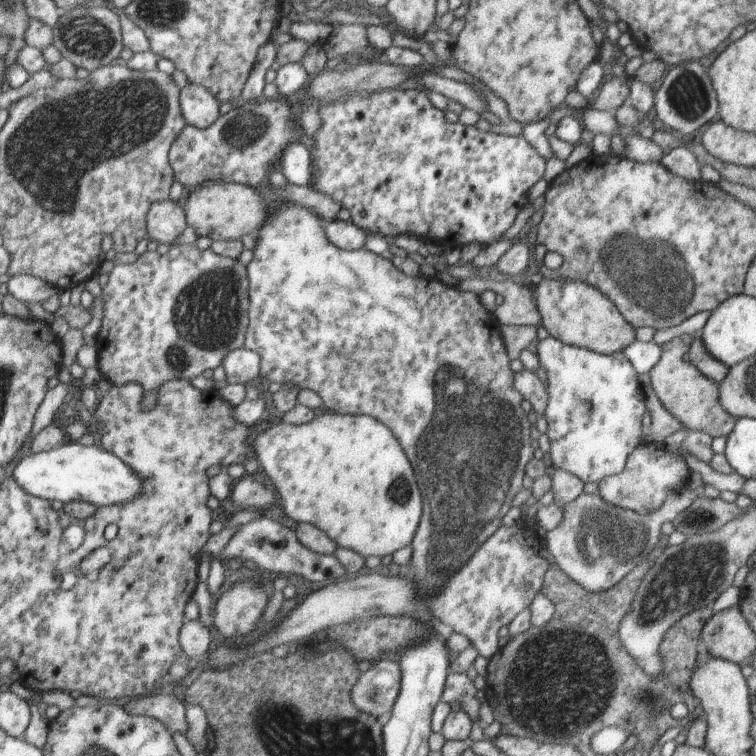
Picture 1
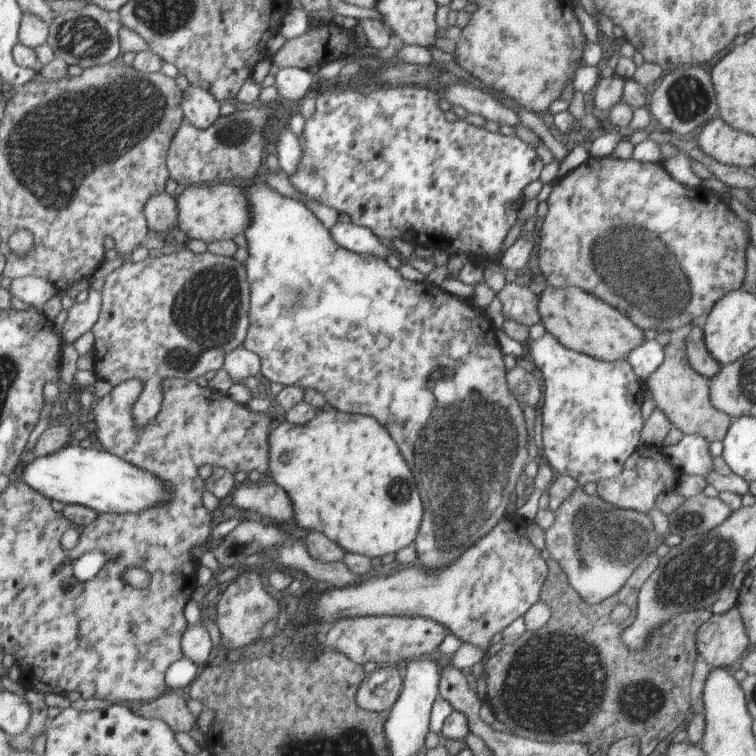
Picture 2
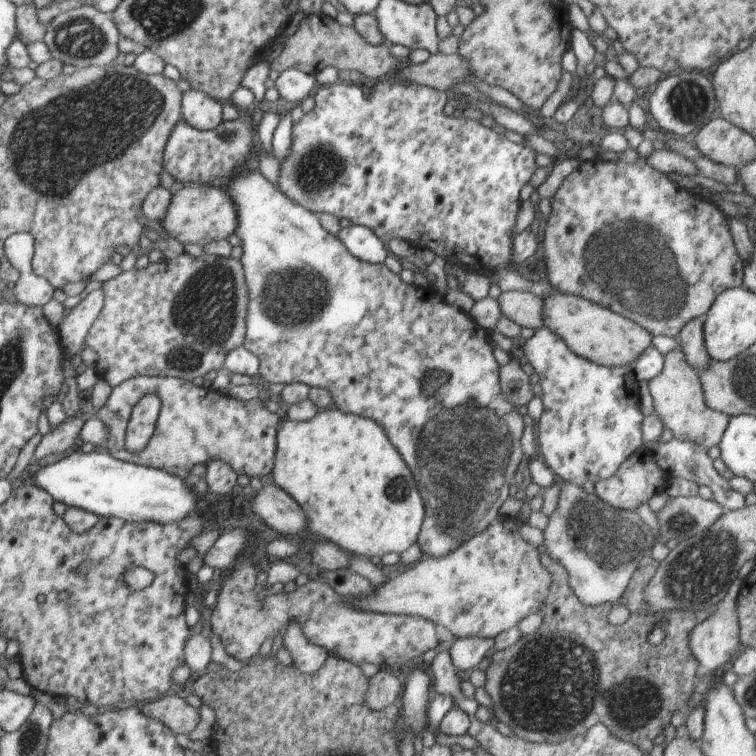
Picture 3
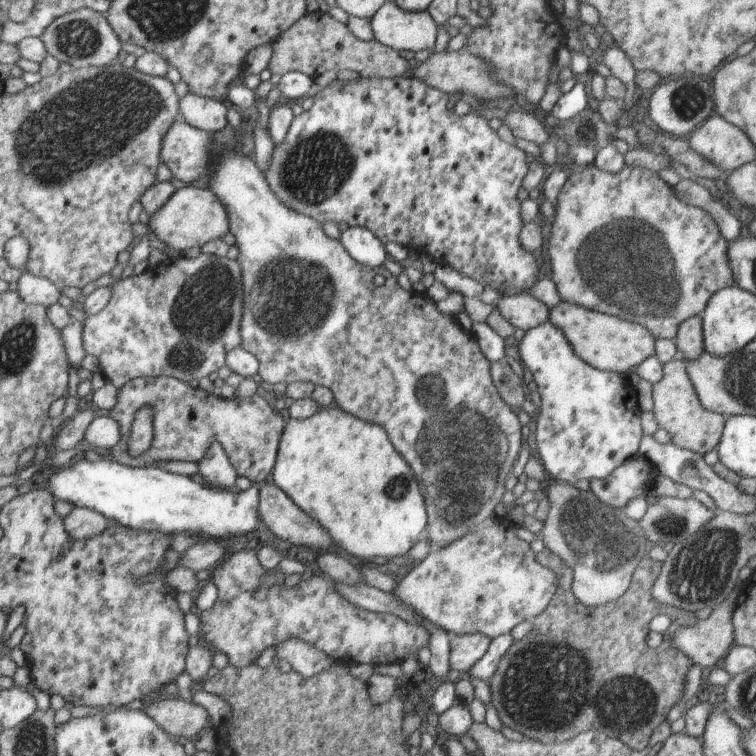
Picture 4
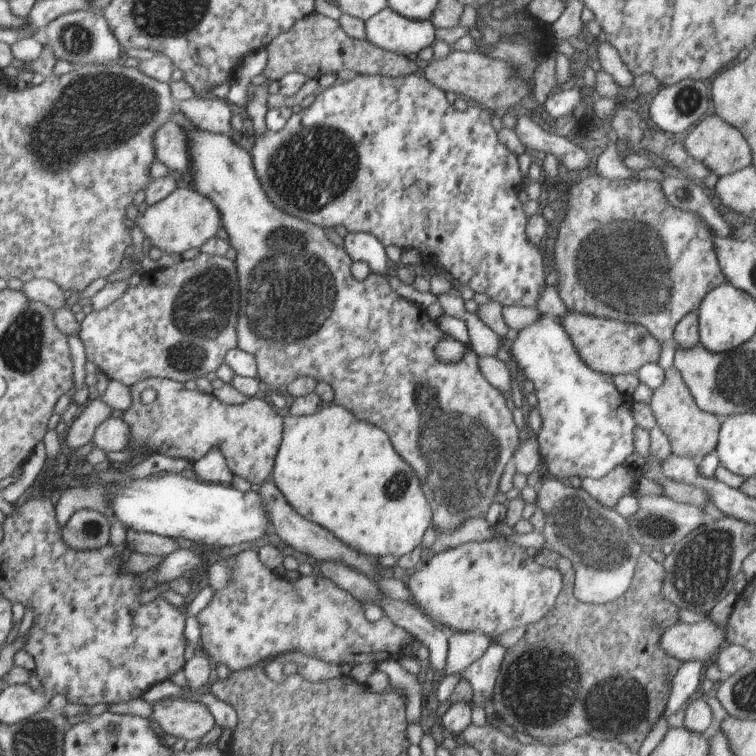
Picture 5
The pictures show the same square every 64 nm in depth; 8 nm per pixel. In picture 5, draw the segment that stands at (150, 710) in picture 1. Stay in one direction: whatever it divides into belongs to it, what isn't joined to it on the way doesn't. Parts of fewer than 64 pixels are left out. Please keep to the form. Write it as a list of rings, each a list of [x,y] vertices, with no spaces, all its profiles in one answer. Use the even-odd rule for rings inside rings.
[[[165,697],[153,703],[154,718],[173,739],[201,740],[214,728],[215,717],[202,701]]]

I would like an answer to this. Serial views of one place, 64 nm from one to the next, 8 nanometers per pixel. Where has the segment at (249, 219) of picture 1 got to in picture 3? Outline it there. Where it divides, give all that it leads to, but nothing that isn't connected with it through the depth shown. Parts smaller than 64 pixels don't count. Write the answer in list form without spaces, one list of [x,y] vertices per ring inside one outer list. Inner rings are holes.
[[[188,183],[175,193],[171,207],[168,208],[168,216],[161,224],[184,247],[199,244],[205,248],[209,243],[227,240],[236,232],[236,228],[240,226],[239,209],[225,187]]]

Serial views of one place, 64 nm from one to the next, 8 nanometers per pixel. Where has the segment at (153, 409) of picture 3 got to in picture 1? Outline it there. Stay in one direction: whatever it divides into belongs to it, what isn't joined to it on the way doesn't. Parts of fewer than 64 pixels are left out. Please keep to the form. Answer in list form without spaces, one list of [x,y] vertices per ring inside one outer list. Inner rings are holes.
[[[172,244],[160,251],[146,251],[138,257],[135,262],[125,265],[116,265],[108,274],[108,283],[103,288],[104,312],[101,323],[101,330],[97,333],[97,368],[102,370],[100,374],[108,379],[114,387],[119,387],[130,382],[137,382],[143,387],[143,410],[147,413],[153,408],[150,407],[149,397],[156,394],[158,388],[171,379],[184,379],[192,381],[206,370],[214,370],[222,366],[224,357],[228,352],[243,346],[248,330],[248,278],[246,268],[238,262],[238,259],[231,259],[217,255],[212,249],[199,250],[195,244]]]

